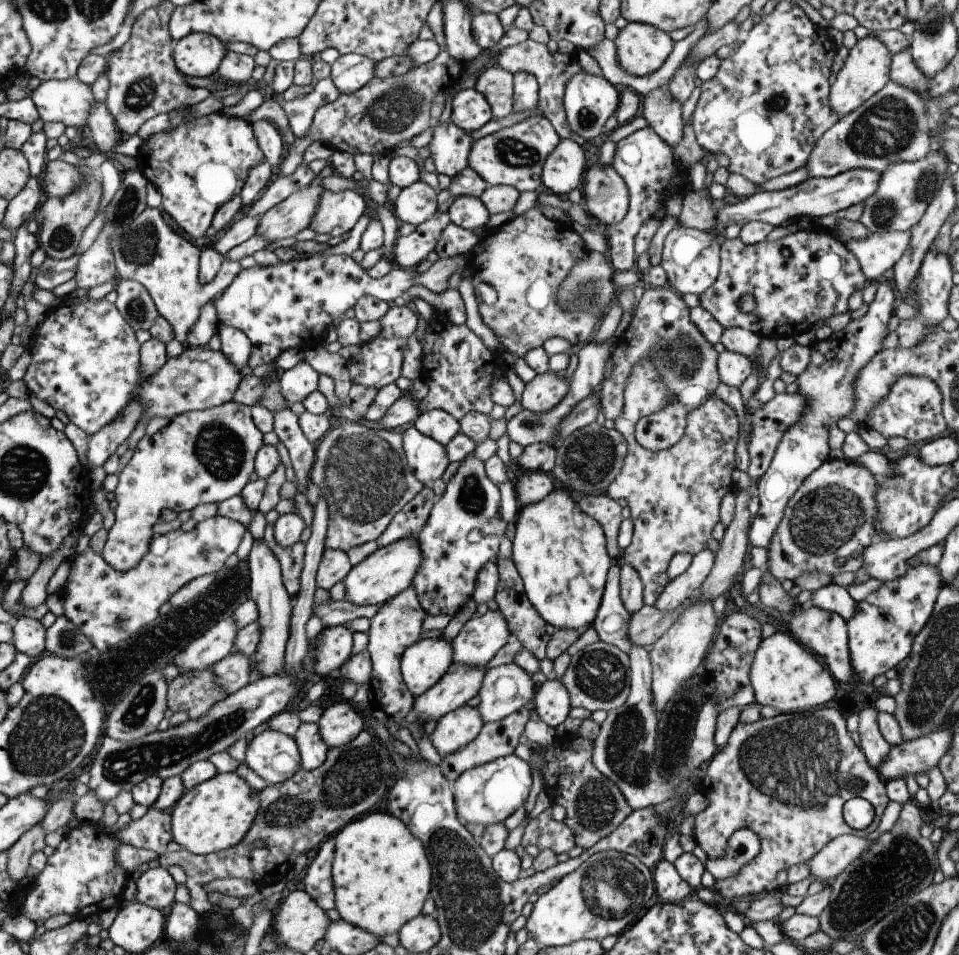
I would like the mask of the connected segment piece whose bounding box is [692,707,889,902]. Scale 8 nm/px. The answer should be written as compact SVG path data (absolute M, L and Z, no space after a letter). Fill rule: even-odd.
M833 708L799 713L781 713L769 719L759 718L752 723L737 723L727 742L702 767L699 791L709 799L708 806L694 816L692 836L697 846L709 858L722 857L727 839L737 829L752 830L759 839L758 853L747 861L736 876L714 880L711 893L723 902L733 902L753 894L771 893L778 885L775 874L786 871L793 864L806 863L824 844L841 835L867 836L877 828L881 813L887 806L885 781L881 778L849 737L845 721ZM853 797L864 798L871 804L874 815L869 826L855 830L843 820L842 806Z

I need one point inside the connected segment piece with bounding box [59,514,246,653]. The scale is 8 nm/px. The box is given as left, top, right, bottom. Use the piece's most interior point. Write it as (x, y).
(94, 595)

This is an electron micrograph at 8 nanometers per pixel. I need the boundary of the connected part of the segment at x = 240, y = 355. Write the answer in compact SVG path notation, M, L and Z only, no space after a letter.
M219 325L216 334L220 340L220 351L238 368L238 371L246 364L251 343L246 334L232 326Z

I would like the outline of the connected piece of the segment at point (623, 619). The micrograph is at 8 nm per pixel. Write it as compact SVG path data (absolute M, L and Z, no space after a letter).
M618 562L611 564L606 574L604 591L591 626L599 637L599 641L615 645L627 654L630 642L626 637L626 626L631 616L619 598L620 568Z

